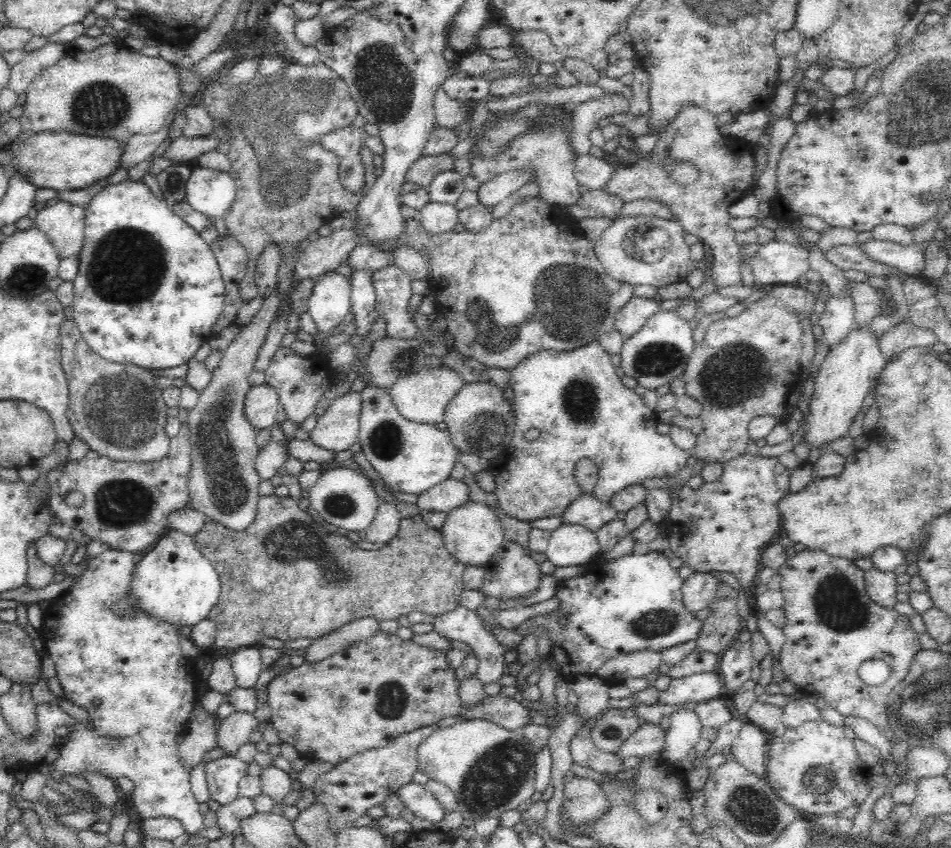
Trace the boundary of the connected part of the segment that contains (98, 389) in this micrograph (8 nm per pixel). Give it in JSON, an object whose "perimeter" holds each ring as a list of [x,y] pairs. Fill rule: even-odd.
{"perimeter":[[[73,318],[61,324],[60,338],[61,365],[69,390],[67,418],[75,437],[82,438],[90,450],[118,462],[165,458],[170,445],[165,432],[168,406],[150,370],[102,358],[88,346]]]}

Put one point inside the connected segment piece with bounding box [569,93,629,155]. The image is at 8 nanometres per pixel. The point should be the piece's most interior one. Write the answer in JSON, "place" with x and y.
{"place":[586,115]}

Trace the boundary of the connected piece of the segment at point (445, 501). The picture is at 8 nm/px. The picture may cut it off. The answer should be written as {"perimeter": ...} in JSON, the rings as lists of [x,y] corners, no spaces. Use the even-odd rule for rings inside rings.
{"perimeter":[[[448,478],[432,489],[419,495],[417,505],[422,511],[448,513],[455,507],[463,506],[470,501],[468,486],[460,480]]]}

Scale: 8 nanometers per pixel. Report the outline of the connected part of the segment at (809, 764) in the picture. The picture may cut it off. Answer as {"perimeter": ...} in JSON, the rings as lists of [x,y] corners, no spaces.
{"perimeter":[[[822,718],[787,728],[784,734],[770,736],[768,741],[765,778],[773,791],[797,813],[830,815],[844,808],[858,807],[872,790],[870,770],[843,728]]]}

